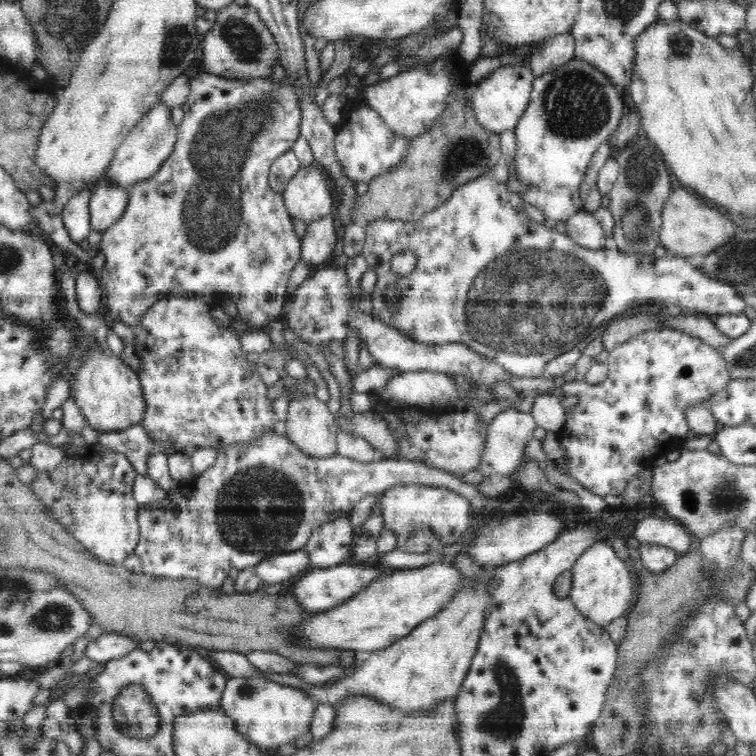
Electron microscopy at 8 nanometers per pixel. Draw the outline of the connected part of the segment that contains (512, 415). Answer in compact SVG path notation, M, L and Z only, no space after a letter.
M511 407L499 412L489 423L488 436L486 436L486 444L484 444L486 445L486 450L484 450L482 460L478 464L478 469L480 469L484 478L496 473L510 475L513 478L517 466L520 466L522 461L526 461L524 448L532 438L532 432L536 427L537 424L531 411L521 412L515 407Z

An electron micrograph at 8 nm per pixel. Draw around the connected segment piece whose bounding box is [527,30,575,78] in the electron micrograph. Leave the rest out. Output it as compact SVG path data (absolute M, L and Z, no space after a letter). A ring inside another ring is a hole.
M567 30L562 34L548 37L547 41L542 43L542 48L532 54L527 65L538 78L573 59L575 59L575 39L572 31Z

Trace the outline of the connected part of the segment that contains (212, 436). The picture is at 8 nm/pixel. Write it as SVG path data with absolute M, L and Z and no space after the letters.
M170 296L170 298L157 300L150 306L148 312L143 314L142 320L136 326L131 326L134 332L133 346L136 349L139 348L138 356L142 364L142 372L137 375L143 388L144 400L146 401L141 425L154 441L160 442L160 444L170 444L172 448L170 450L176 453L183 452L184 448L188 448L188 446L196 449L220 449L224 446L232 446L232 444L249 444L252 446L264 432L271 432L274 424L279 420L276 412L274 412L273 402L268 398L268 385L258 375L258 365L248 360L247 354L244 353L244 349L240 345L238 336L240 333L232 327L225 328L224 326L219 326L219 323L210 314L210 309L210 301L200 297Z

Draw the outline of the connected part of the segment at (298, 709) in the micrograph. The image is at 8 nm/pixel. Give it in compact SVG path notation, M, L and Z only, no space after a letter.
M264 677L227 678L220 706L232 717L234 727L264 752L292 743L309 731L318 701L300 687L279 684Z

